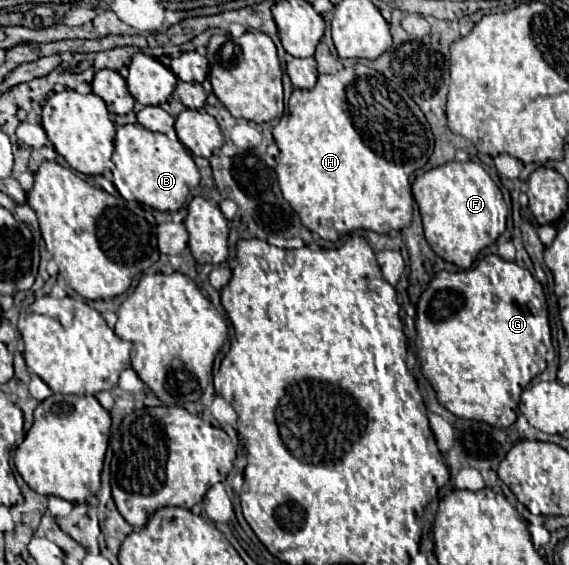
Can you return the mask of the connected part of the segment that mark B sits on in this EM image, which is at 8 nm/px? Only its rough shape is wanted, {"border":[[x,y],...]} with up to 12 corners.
{"border":[[139,123],[117,129],[114,197],[169,213],[201,179],[179,140]]}

